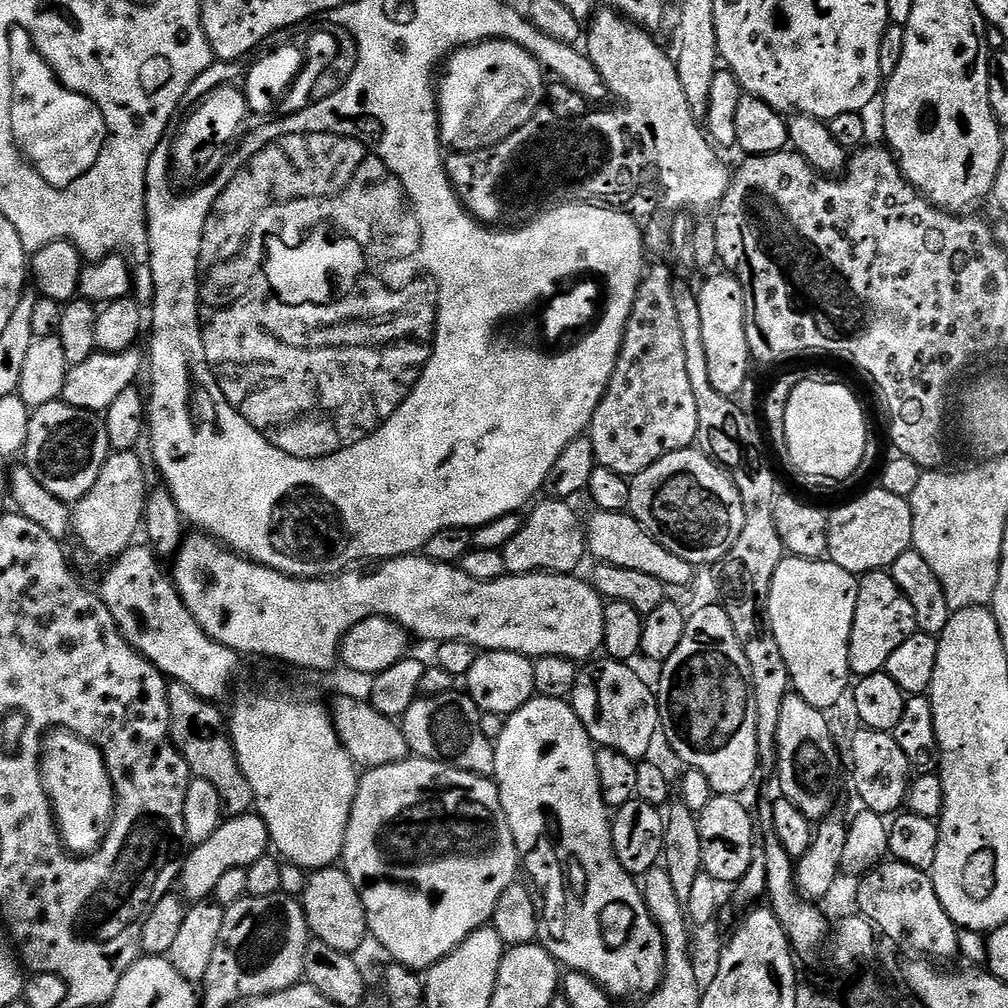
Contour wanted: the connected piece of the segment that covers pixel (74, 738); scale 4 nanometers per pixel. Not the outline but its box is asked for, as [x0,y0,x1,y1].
[40,728,116,854]

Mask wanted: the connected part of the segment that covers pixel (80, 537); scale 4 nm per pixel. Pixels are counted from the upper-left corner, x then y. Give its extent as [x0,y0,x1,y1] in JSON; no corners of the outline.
[71,451,150,564]

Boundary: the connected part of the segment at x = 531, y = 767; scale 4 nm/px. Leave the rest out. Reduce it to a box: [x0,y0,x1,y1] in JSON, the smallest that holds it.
[494,696,664,998]

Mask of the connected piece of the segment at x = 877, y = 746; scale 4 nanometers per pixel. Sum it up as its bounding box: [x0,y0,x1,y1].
[852,727,910,818]

